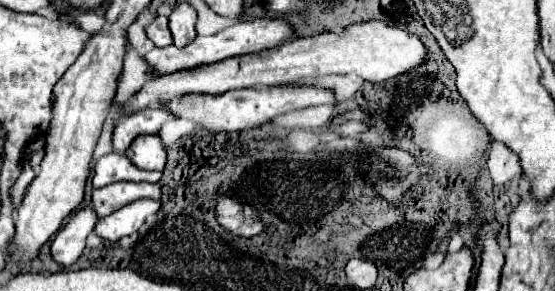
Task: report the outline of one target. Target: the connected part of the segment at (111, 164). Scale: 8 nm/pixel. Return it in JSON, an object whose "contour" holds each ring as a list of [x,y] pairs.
{"contour":[[[110,153],[98,159],[96,163],[96,175],[92,177],[94,187],[104,187],[116,181],[148,181],[148,183],[158,183],[162,173],[158,171],[140,171],[136,169],[126,155]]]}

